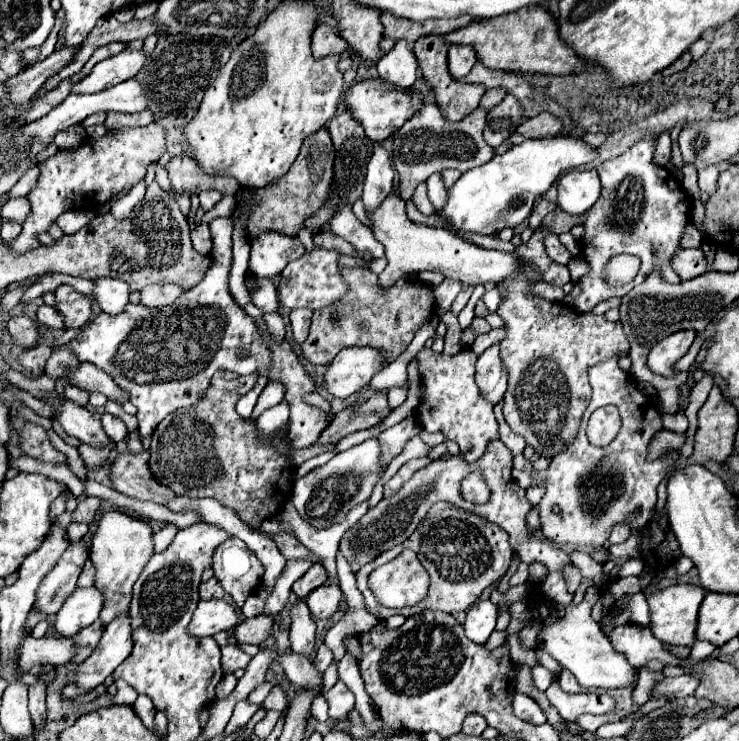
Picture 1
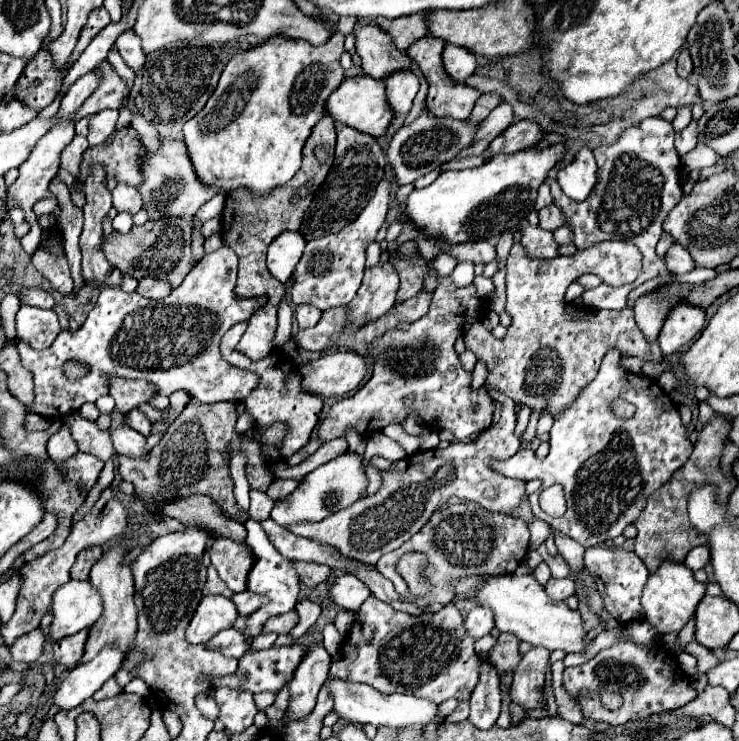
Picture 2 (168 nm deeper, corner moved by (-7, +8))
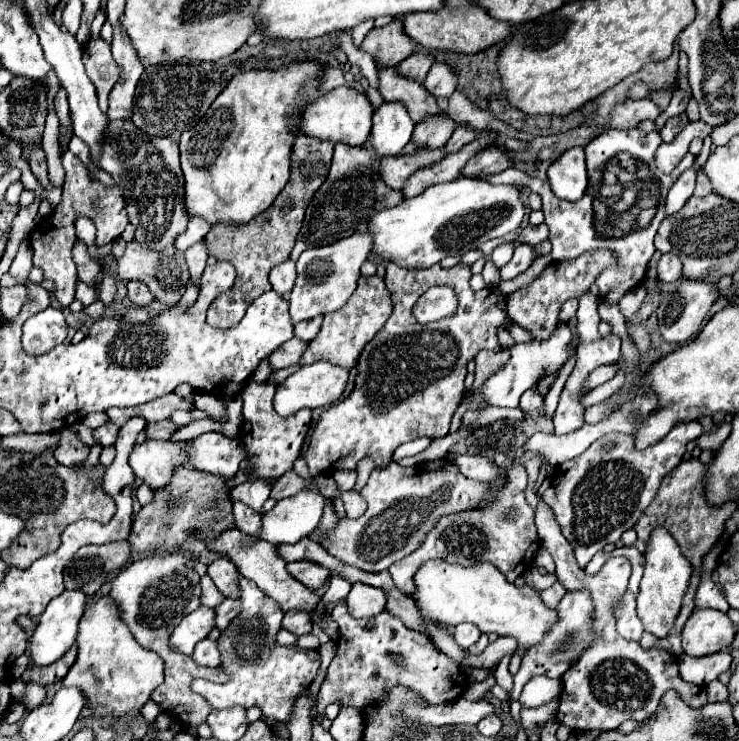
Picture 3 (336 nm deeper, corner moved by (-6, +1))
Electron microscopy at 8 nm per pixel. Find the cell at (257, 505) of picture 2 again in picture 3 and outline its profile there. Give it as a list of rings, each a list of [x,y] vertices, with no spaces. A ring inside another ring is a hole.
[[[258,479],[258,481],[246,481],[242,485],[236,485],[230,491],[230,497],[234,501],[242,501],[248,507],[252,507],[254,511],[260,511],[264,501],[270,497],[270,489],[272,485],[266,479]]]

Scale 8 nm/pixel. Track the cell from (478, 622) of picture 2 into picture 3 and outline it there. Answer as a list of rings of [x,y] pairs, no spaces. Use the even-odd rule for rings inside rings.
[[[460,623],[460,625],[454,627],[452,635],[454,635],[454,641],[456,641],[460,647],[468,649],[472,643],[478,641],[478,637],[480,637],[480,629],[474,627],[474,625],[470,625],[470,623]]]

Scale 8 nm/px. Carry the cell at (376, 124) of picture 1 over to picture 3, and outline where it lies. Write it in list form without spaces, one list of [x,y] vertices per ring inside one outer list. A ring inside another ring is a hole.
[[[336,87],[324,95],[320,95],[314,103],[308,103],[298,115],[300,125],[296,127],[296,133],[304,133],[308,137],[320,139],[320,141],[332,141],[332,143],[346,143],[350,147],[362,145],[370,137],[372,129],[372,105],[366,95],[350,89],[350,87]]]

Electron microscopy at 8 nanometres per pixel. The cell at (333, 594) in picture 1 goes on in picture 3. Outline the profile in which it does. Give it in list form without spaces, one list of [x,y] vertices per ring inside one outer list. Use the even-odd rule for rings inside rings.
[[[354,583],[346,603],[354,617],[374,617],[386,609],[386,593],[378,587]]]

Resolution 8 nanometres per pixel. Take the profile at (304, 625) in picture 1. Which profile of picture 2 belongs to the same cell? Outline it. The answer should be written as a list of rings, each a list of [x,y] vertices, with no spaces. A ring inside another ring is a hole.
[[[319,642],[311,644],[303,662],[295,670],[293,680],[289,682],[291,698],[289,698],[287,716],[291,720],[305,718],[313,710],[317,692],[319,692],[323,680],[327,678],[329,666],[331,666],[331,656],[323,648],[323,644],[319,644]]]

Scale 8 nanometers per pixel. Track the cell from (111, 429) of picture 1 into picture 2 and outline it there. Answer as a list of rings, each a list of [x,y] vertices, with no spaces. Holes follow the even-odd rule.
[[[139,410],[127,412],[127,414],[125,414],[125,424],[131,426],[133,430],[137,430],[137,432],[143,434],[143,436],[149,436],[149,434],[151,434],[151,422],[149,422],[149,420],[143,416],[143,412],[139,412]]]

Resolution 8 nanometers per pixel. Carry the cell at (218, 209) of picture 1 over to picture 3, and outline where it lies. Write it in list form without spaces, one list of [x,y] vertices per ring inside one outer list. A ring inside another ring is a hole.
[[[192,219],[188,223],[188,229],[176,239],[176,249],[180,253],[184,253],[188,247],[192,247],[198,241],[202,241],[208,231],[210,231],[210,225],[204,219]]]

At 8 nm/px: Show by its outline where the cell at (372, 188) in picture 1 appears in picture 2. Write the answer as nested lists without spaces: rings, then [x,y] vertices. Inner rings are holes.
[[[385,174],[383,180],[377,184],[373,196],[369,198],[363,212],[347,224],[337,234],[327,234],[319,240],[309,240],[307,248],[295,266],[295,272],[289,280],[289,294],[293,304],[311,304],[321,310],[335,308],[335,306],[347,306],[363,280],[363,268],[365,268],[365,250],[375,240],[381,224],[385,222],[385,214],[389,208],[389,196],[391,196],[391,178]]]

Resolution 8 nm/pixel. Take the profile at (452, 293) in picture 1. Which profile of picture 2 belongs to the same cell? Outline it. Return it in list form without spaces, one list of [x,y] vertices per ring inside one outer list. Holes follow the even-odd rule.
[[[471,262],[457,264],[449,278],[451,278],[451,282],[453,282],[455,286],[459,286],[459,288],[473,284],[473,278],[475,278],[475,276],[473,276],[473,264],[471,264]]]

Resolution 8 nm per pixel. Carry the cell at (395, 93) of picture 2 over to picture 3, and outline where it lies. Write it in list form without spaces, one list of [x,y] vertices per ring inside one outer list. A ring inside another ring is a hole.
[[[384,103],[372,117],[370,141],[376,157],[398,155],[414,131],[414,121],[400,103]]]

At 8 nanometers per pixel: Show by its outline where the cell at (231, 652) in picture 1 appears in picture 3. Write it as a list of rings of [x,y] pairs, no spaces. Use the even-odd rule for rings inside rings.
[[[202,639],[196,643],[196,649],[192,653],[194,663],[202,665],[202,667],[218,667],[220,665],[220,651],[216,641],[210,639]]]

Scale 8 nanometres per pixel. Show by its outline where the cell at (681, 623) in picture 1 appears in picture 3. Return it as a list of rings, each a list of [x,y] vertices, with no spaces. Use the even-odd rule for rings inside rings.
[[[656,527],[650,533],[650,539],[646,543],[646,551],[644,551],[644,577],[640,581],[640,593],[638,593],[638,617],[642,619],[644,631],[656,635],[656,637],[666,637],[678,617],[680,605],[682,605],[682,597],[686,593],[690,575],[692,575],[692,567],[686,561],[686,557],[682,555],[676,539],[664,529],[664,527]]]

